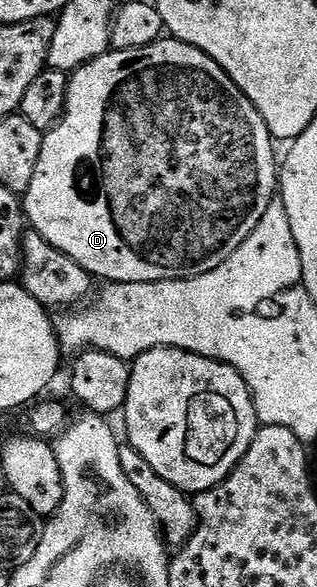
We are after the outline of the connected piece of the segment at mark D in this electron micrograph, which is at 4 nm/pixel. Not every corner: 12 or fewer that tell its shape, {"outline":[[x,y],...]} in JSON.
{"outline":[[190,43],[69,75],[23,196],[94,280],[219,269],[275,140]]}

